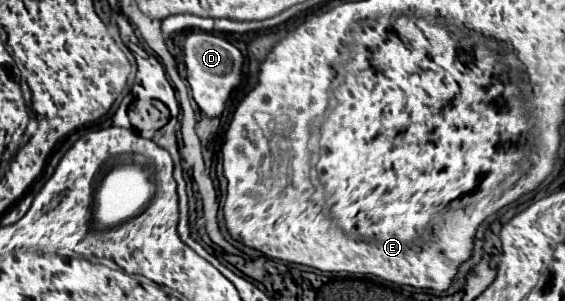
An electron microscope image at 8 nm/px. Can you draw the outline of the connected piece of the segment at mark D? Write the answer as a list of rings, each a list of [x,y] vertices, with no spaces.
[[[194,30],[186,37],[183,52],[188,83],[192,87],[196,105],[204,115],[218,117],[224,111],[230,91],[240,83],[240,69],[244,61],[242,53],[218,34],[202,30]]]

